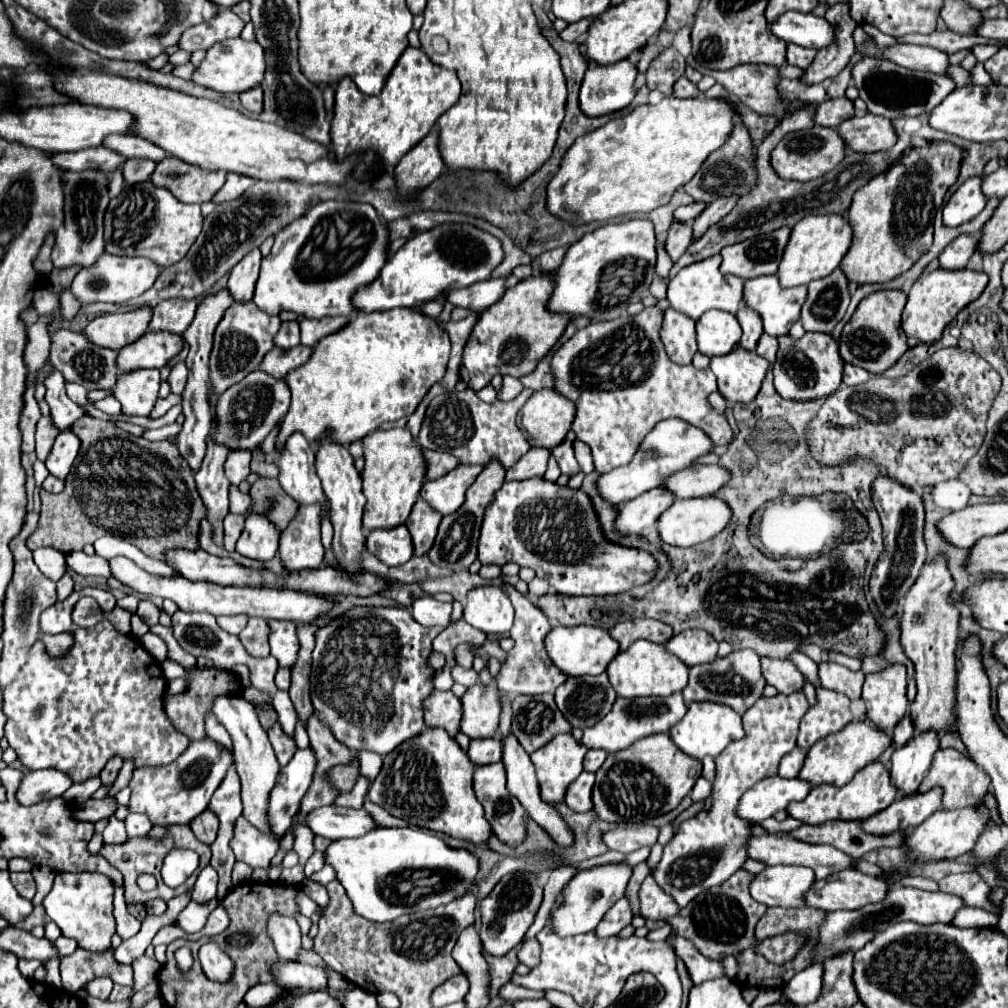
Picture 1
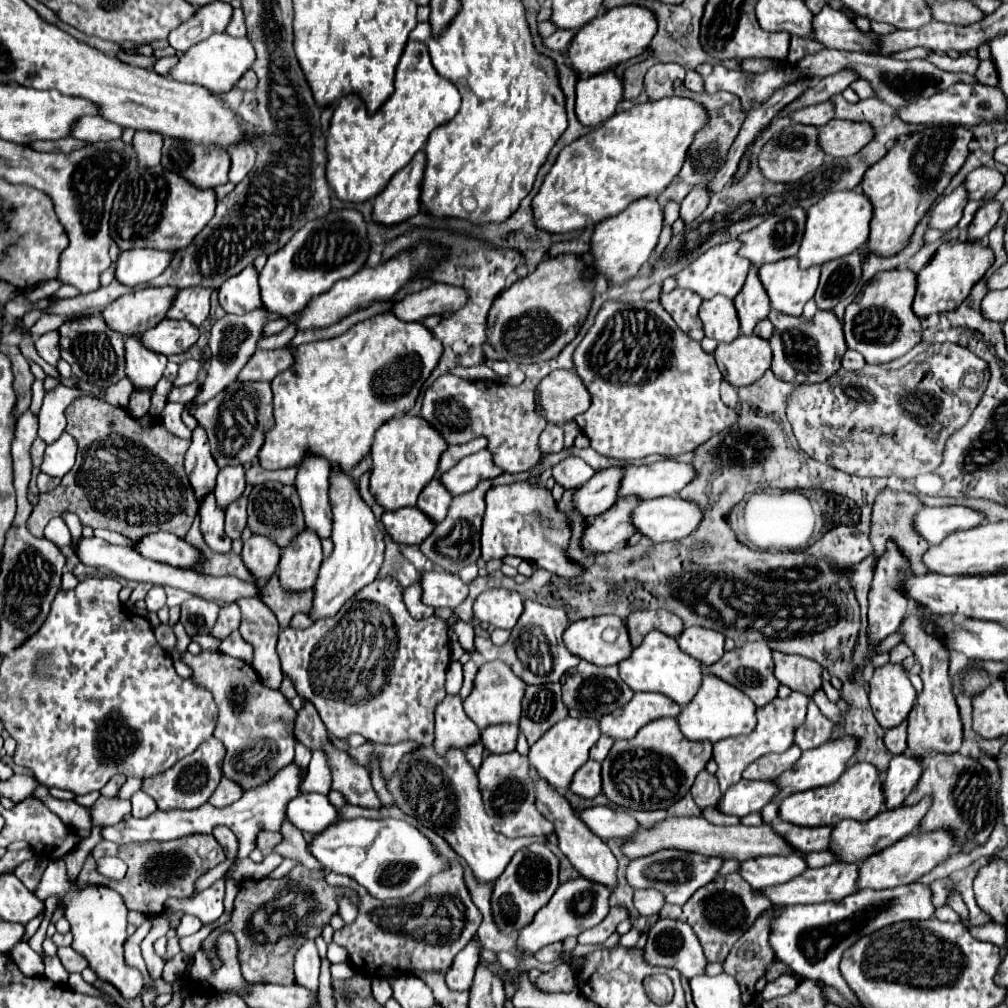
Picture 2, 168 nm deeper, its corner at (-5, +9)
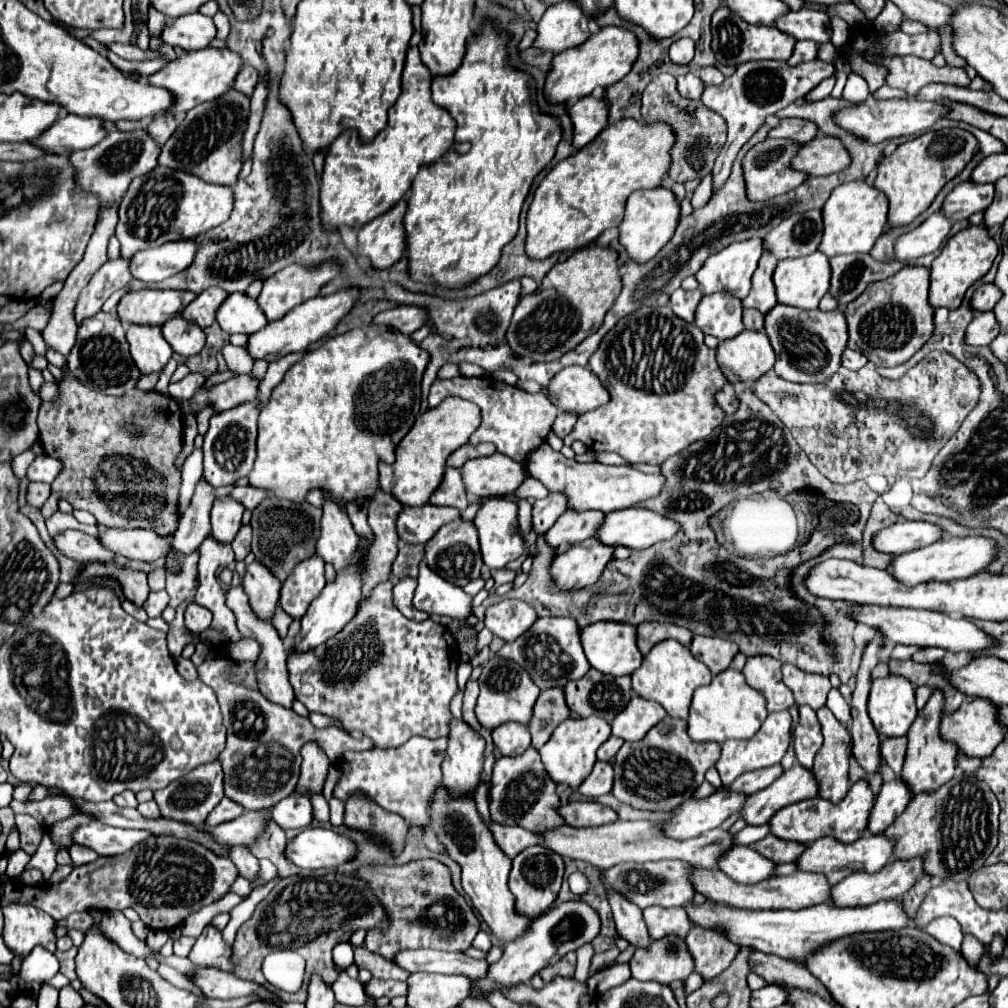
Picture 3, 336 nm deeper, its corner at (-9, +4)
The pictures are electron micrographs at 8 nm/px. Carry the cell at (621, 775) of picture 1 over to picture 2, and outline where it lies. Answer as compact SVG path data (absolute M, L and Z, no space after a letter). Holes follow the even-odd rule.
M658 718L646 724L634 738L614 742L612 752L602 762L602 792L630 810L660 810L682 800L700 770L712 758L712 742L686 740L676 718Z

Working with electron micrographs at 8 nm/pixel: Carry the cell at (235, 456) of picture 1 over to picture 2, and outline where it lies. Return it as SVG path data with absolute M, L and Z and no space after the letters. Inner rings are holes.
M224 468L218 472L214 498L218 508L226 510L234 500L238 500L244 492L244 468Z

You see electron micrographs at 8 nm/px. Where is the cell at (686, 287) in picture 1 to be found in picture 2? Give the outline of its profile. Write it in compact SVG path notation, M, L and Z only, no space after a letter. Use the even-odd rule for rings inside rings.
M730 240L730 242L718 244L716 248L710 248L710 252L704 252L696 262L692 262L688 268L684 268L684 272L676 274L678 286L700 294L704 300L714 298L716 294L722 294L726 298L736 298L736 294L744 286L744 280L746 280L746 274L750 268L750 262L746 258L738 256L740 246L742 246L740 240Z

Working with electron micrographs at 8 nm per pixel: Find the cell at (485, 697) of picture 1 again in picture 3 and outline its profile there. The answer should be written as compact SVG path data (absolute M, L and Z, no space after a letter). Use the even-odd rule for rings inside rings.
M490 657L490 661L484 663L484 671L478 683L480 683L480 697L476 705L476 717L486 729L496 729L498 725L508 721L528 725L528 721L532 719L532 707L536 703L540 689L532 683L528 673L520 665L516 665L510 659Z

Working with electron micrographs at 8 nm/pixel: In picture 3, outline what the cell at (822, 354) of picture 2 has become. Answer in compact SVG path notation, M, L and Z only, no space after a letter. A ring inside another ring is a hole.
M776 305L766 313L766 335L776 351L774 371L778 377L796 383L820 383L832 377L840 369L840 355L846 349L848 329L840 309L836 311L802 311L788 305Z

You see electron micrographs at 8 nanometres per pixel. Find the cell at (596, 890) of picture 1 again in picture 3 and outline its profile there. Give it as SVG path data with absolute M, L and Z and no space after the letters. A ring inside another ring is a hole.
M574 899L574 901L558 903L558 907L552 907L542 917L534 919L516 941L510 941L504 947L502 959L490 965L488 977L474 983L472 995L500 989L502 985L516 985L520 981L530 981L532 975L536 975L542 967L554 965L568 951L576 951L580 945L590 943L598 933L600 933L600 915L586 901Z

